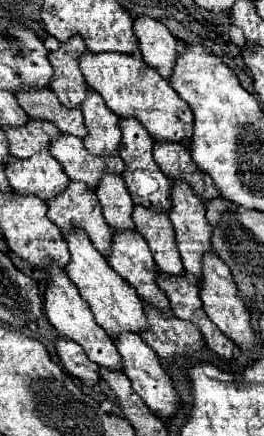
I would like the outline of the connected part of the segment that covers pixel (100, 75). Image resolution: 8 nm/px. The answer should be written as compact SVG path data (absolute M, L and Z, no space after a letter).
M84 53L80 59L80 69L86 77L86 83L90 89L102 95L106 107L118 115L120 119L124 117L134 117L138 119L144 129L154 137L154 141L160 143L182 143L188 145L192 139L192 111L176 95L176 91L170 87L166 79L162 79L152 67L148 67L142 57L136 55L122 55L122 53Z

